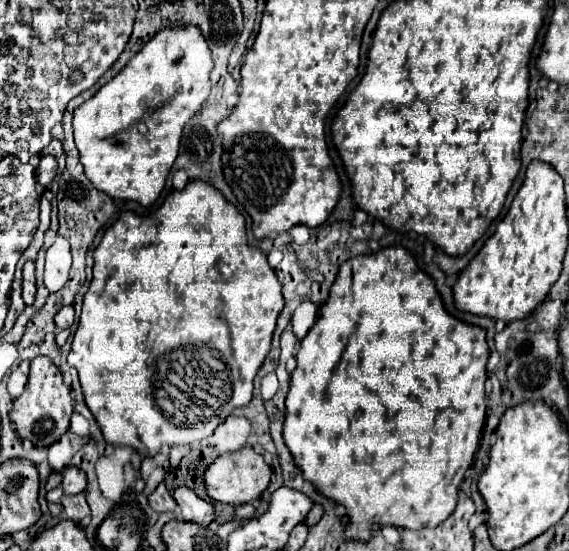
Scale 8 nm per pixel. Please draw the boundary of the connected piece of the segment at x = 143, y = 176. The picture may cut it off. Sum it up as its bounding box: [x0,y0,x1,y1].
[73,26,213,206]

